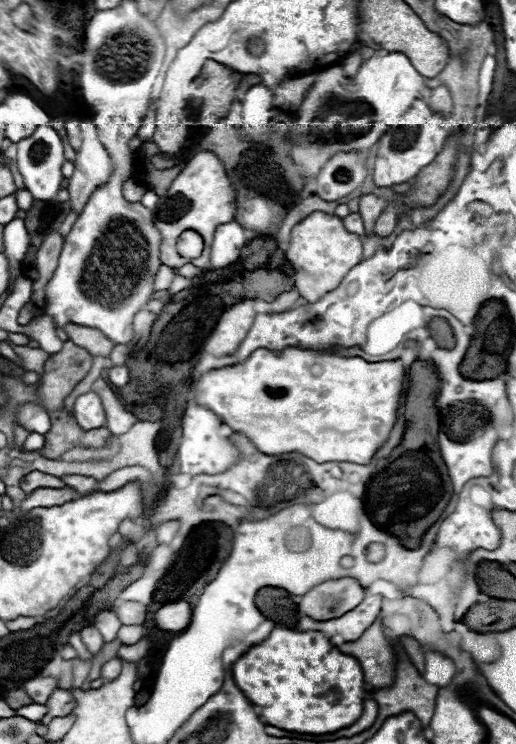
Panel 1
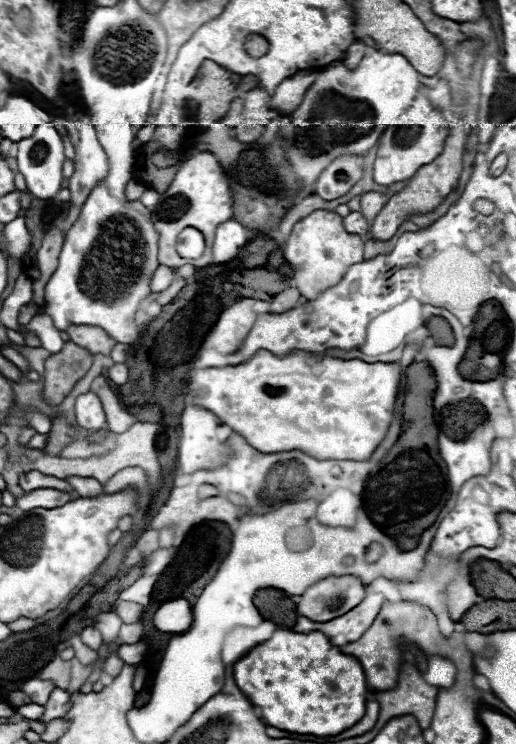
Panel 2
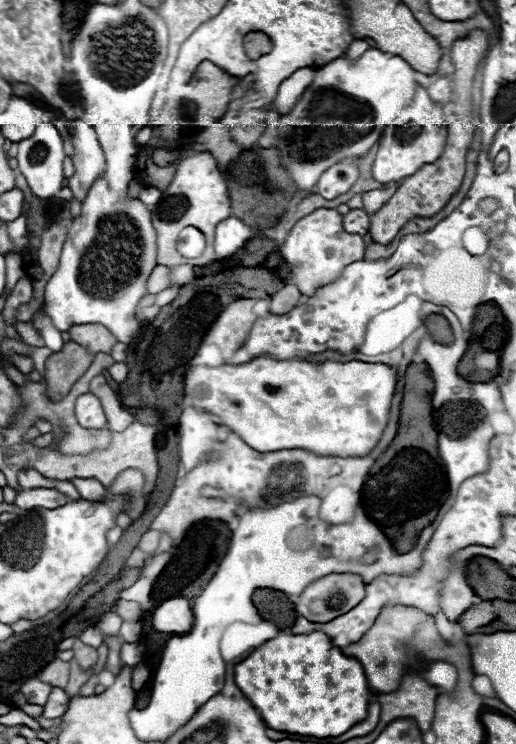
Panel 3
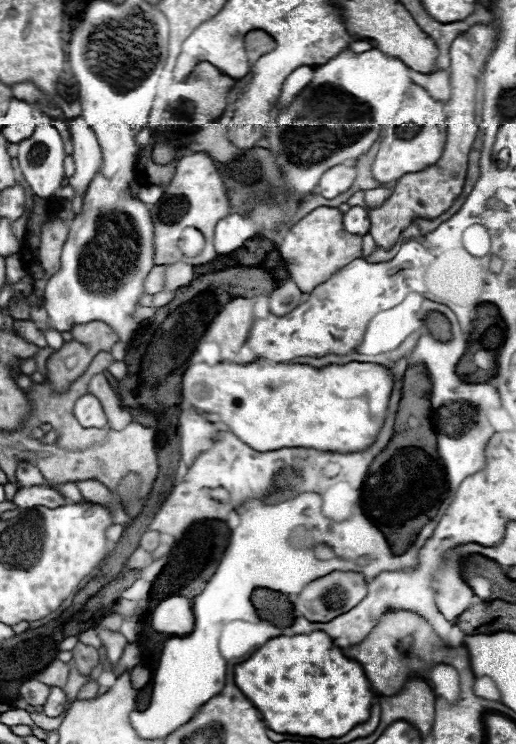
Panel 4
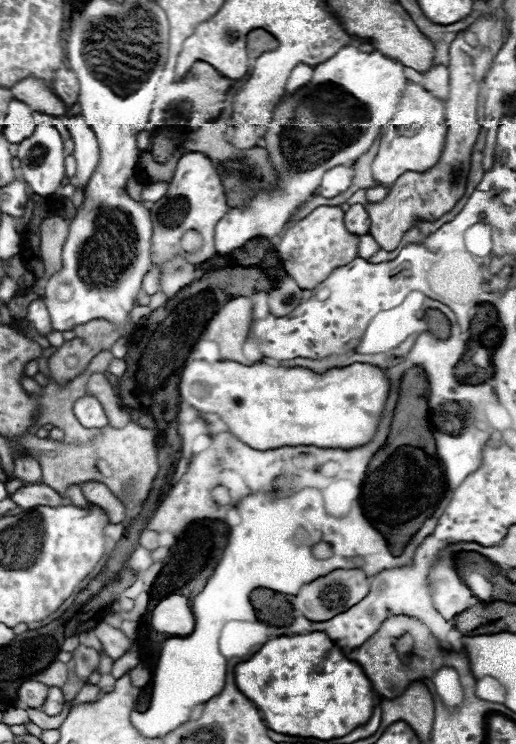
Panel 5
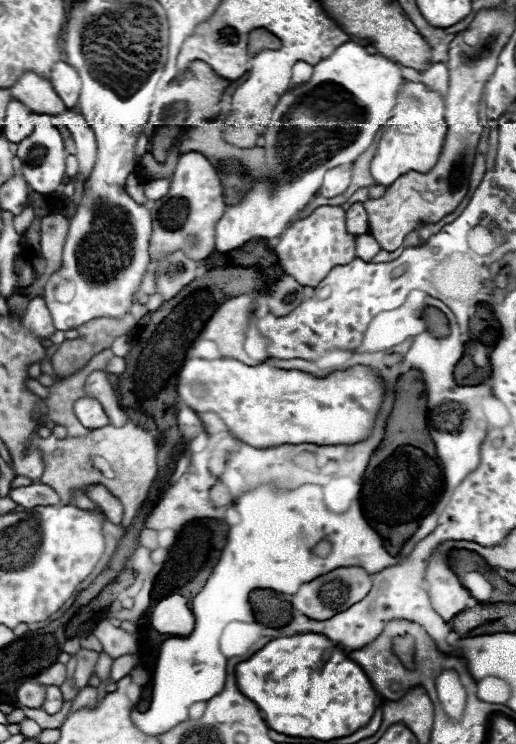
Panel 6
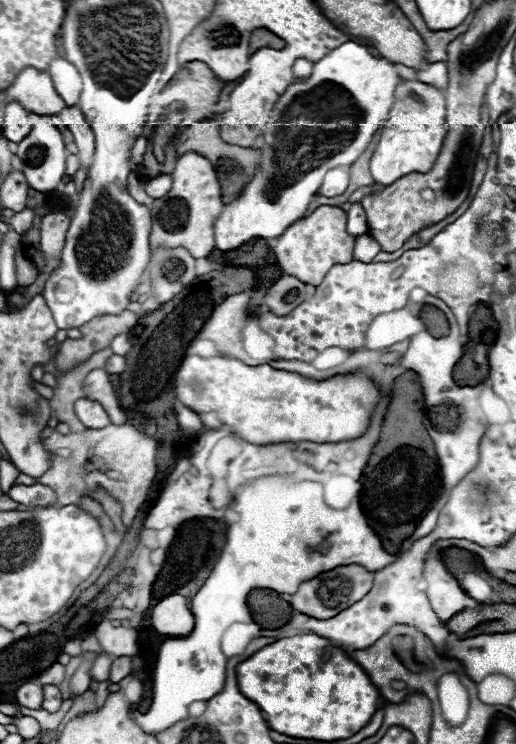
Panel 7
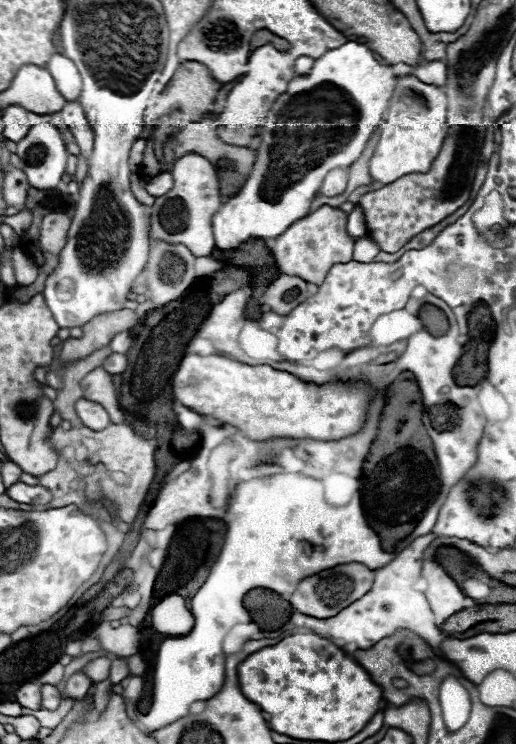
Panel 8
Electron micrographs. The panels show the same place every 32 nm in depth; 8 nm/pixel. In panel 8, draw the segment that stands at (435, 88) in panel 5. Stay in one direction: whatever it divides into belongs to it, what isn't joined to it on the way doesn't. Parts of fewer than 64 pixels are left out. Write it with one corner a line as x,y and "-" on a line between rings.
424,60
422,64
414,66
412,74
424,84
436,84
436,86
446,84
446,64
442,60

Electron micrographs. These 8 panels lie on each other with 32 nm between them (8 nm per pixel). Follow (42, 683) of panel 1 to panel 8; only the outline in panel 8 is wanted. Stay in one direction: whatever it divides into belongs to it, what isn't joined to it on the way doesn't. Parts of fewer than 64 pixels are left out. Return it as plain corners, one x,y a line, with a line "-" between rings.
26,682
22,684
22,688
16,690
16,702
24,708
32,708
32,710
38,710
40,708
40,686
36,682

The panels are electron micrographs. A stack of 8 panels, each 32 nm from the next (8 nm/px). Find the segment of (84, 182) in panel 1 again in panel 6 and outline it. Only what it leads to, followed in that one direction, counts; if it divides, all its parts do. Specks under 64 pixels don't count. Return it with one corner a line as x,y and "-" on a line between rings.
66,108
64,114
60,114
60,120
70,130
76,142
76,150
78,150
76,158
80,164
80,172
84,174
84,178
88,178
96,160
96,136
92,128
86,124
86,120
80,116
80,112
76,112
74,108

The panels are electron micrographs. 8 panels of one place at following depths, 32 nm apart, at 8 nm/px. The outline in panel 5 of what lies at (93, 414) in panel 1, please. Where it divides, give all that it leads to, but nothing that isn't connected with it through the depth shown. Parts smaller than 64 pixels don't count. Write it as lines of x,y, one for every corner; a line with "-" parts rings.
82,396
74,404
74,414
84,428
104,428
108,424
106,414
102,412
102,404
94,400
94,396

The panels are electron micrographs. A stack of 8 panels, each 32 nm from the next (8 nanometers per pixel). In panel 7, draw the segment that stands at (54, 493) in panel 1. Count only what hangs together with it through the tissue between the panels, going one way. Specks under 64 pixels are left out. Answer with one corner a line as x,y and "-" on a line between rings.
14,484
10,490
8,490
8,496
18,502
18,504
26,504
26,506
50,506
56,496
54,492
48,488
48,486
42,486
42,484
34,484
34,486
24,486
24,484

